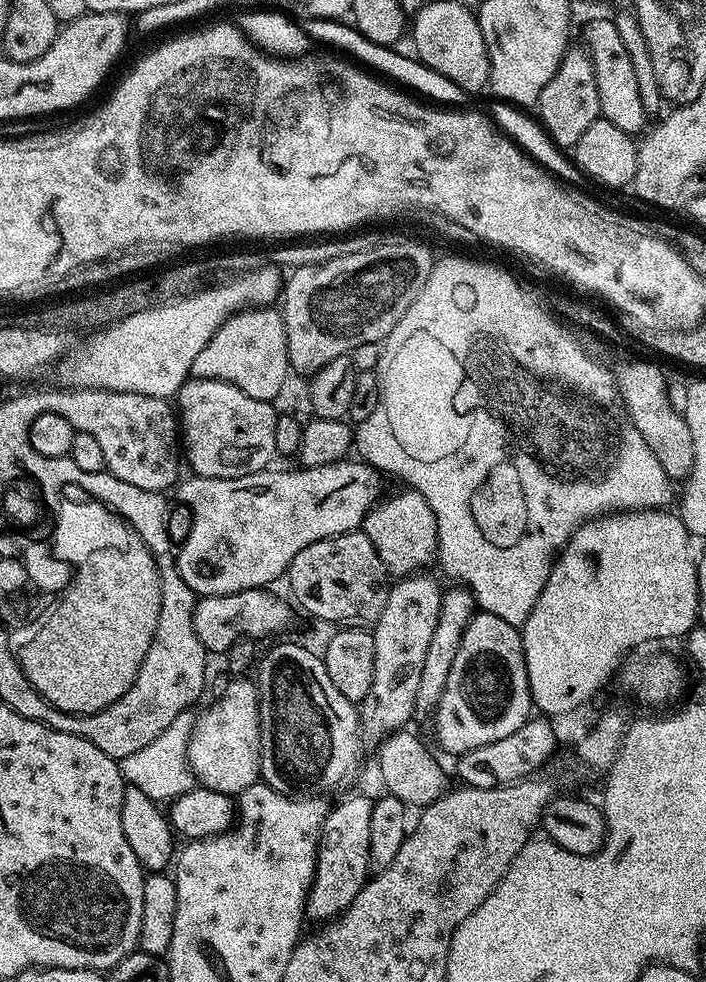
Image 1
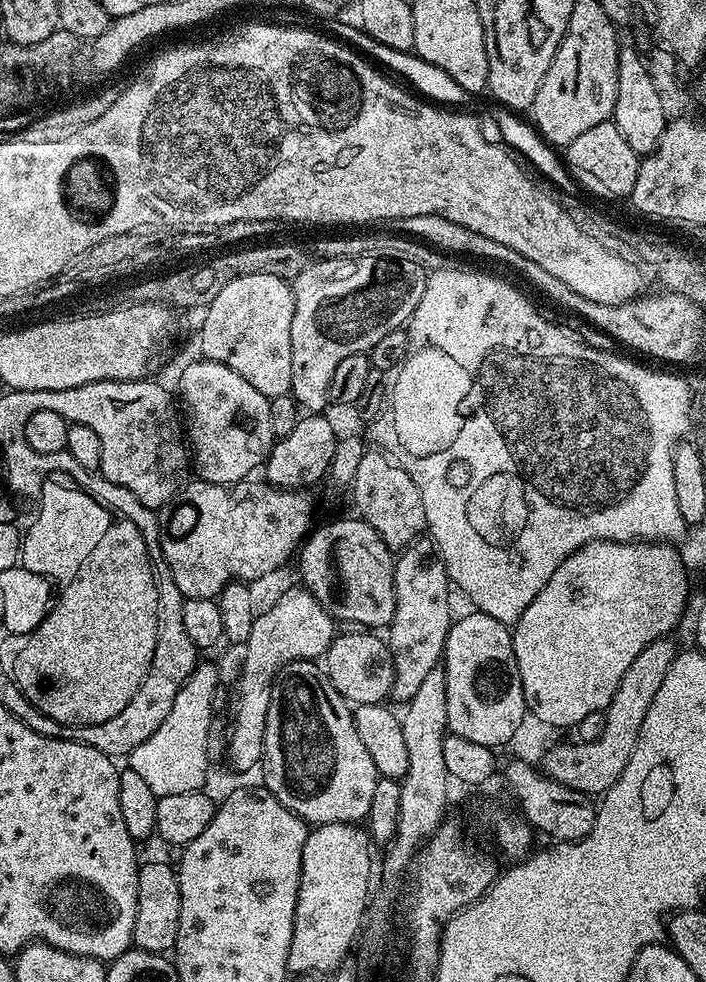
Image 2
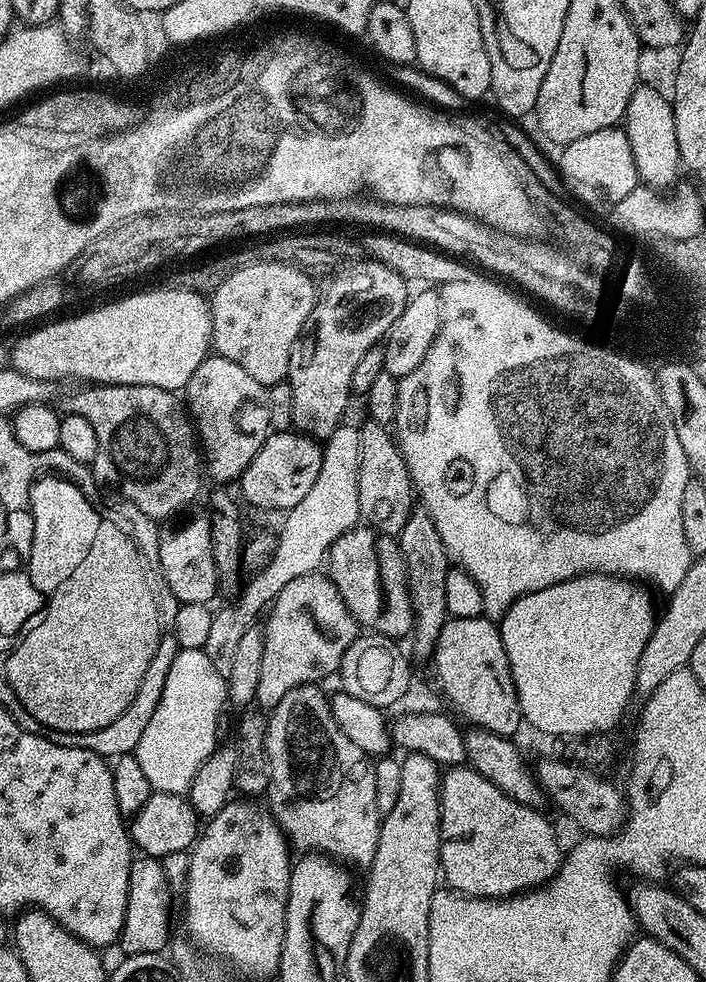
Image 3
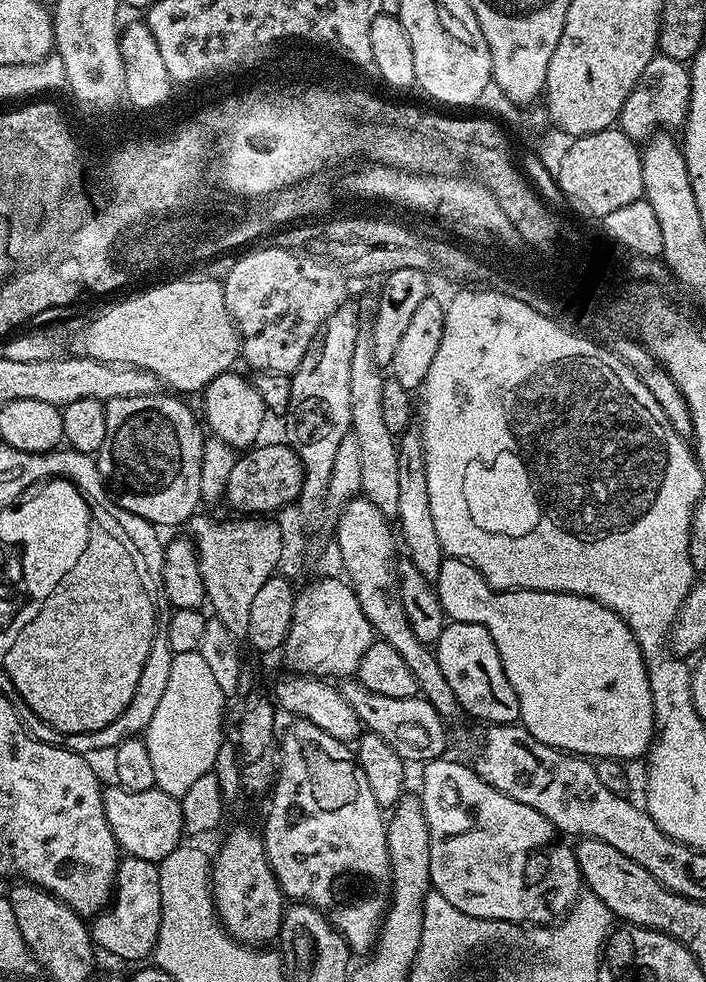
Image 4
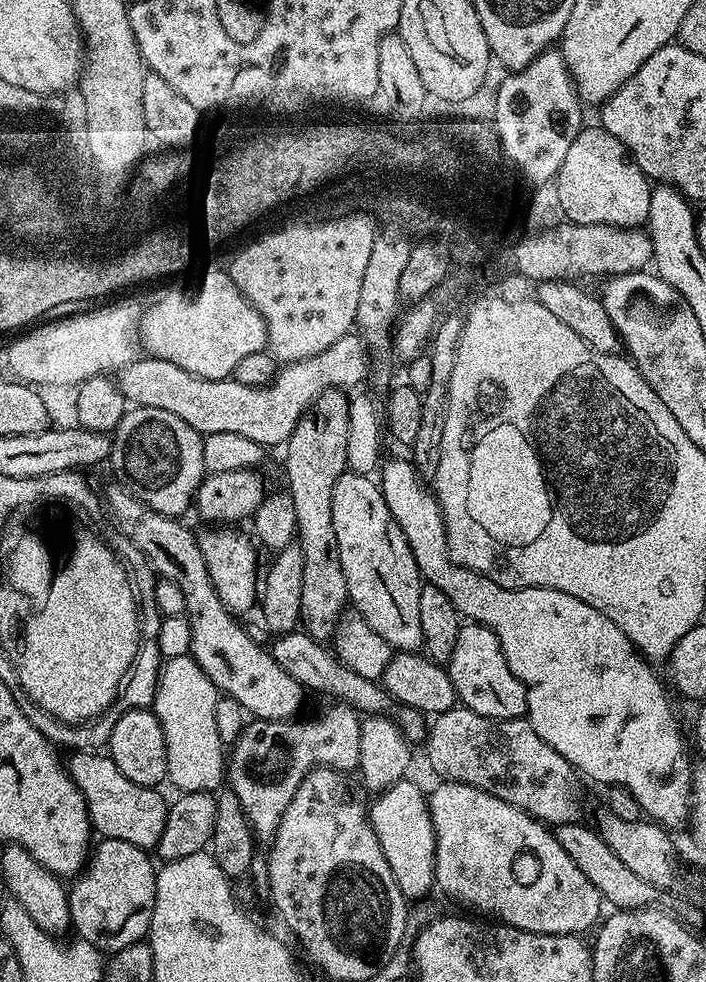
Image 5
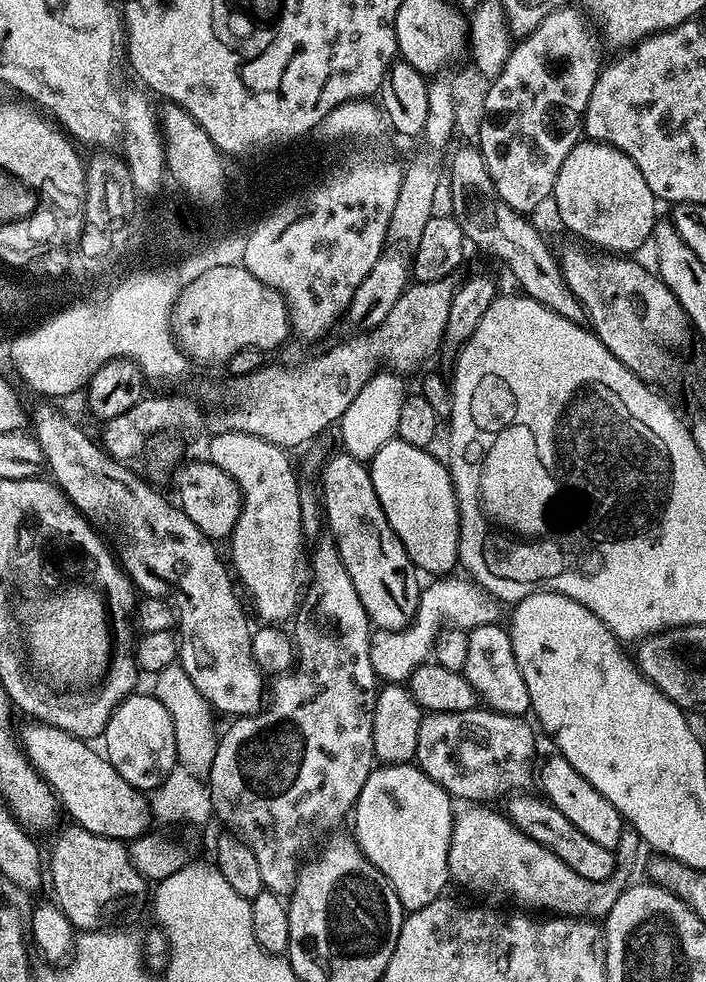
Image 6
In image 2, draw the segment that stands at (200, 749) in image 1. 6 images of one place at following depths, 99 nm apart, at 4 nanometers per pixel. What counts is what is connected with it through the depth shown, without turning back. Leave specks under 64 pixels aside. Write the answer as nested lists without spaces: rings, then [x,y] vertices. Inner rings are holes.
[[[303,586],[286,589],[265,612],[263,609],[257,615],[250,630],[250,638],[242,648],[244,665],[240,668],[240,693],[236,696],[236,713],[232,716],[232,733],[228,736],[228,760],[238,771],[244,772],[255,764],[257,767],[263,761],[266,714],[270,710],[270,694],[276,676],[286,665],[295,660],[319,661],[330,646],[333,636],[337,635],[338,628],[335,626],[337,627],[334,618],[321,606],[318,598],[314,598],[314,594],[310,594]]]

